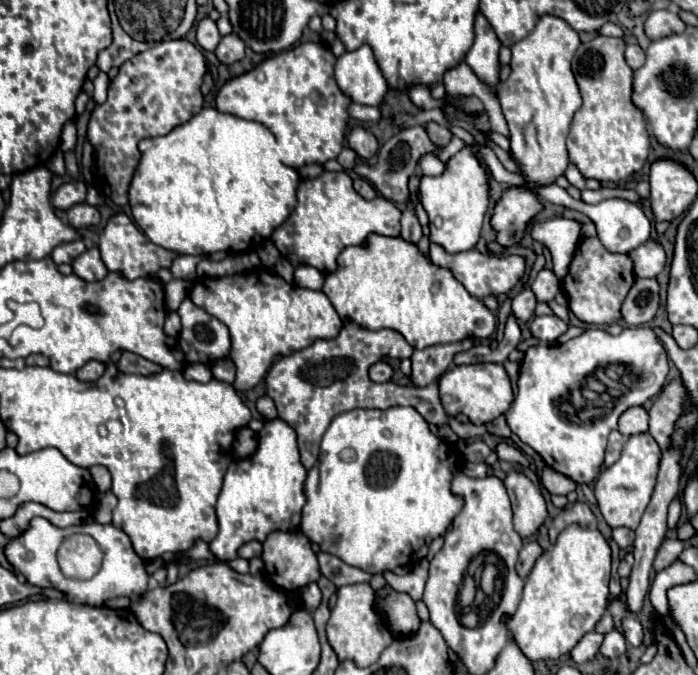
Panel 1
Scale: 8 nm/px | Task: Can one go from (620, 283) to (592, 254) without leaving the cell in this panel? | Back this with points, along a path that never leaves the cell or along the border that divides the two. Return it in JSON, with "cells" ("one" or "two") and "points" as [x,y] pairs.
{"cells":"one","points":[[606,271]]}

